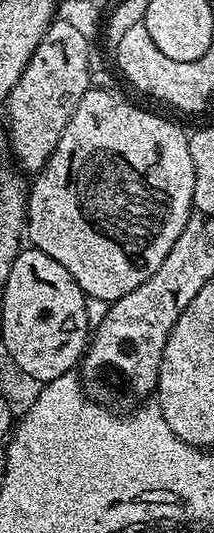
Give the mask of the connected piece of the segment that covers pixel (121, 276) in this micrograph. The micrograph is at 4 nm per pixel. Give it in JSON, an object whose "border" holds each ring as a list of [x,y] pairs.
{"border":[[[92,87],[83,96],[81,103],[77,103],[77,111],[73,111],[65,131],[61,131],[61,139],[57,139],[57,147],[53,155],[49,155],[47,162],[43,164],[38,173],[34,174],[30,182],[27,194],[25,237],[34,248],[49,255],[49,259],[57,259],[57,263],[61,263],[61,267],[65,267],[65,271],[69,271],[69,275],[77,279],[77,283],[83,288],[88,298],[96,297],[97,300],[103,301],[102,303],[110,303],[129,295],[129,291],[141,287],[141,283],[145,283],[145,279],[149,279],[149,275],[156,273],[161,263],[165,263],[165,255],[173,251],[173,243],[177,243],[191,214],[194,186],[195,172],[189,151],[189,137],[186,132],[183,134],[173,122],[166,121],[165,118],[158,117],[155,113],[146,113],[145,110],[130,105],[125,98],[118,97],[117,94],[110,93],[107,89]]]}

